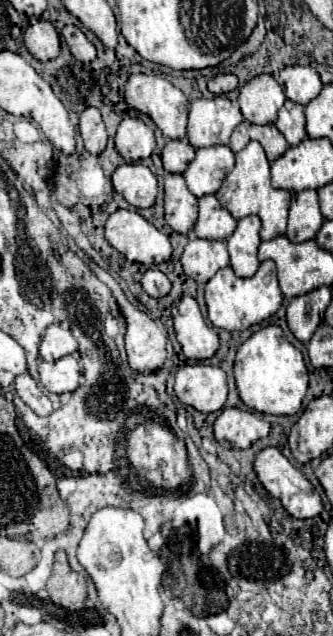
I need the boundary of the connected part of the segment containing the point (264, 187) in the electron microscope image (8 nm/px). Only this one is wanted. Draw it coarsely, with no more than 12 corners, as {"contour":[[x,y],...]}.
{"contour":[[262,144],[236,152],[216,198],[262,240],[286,232],[292,194],[270,184]]}

